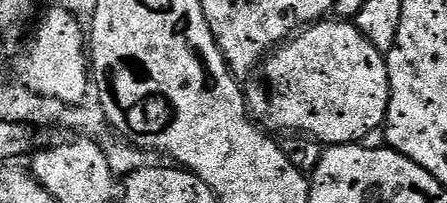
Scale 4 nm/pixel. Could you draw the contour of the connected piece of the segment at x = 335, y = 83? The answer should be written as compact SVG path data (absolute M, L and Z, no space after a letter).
M333 18L310 23L298 30L264 60L269 111L274 121L293 131L307 131L308 136L316 137L327 145L364 140L364 135L371 134L381 122L386 122L394 84L390 60L385 60L384 53L377 48L380 46L356 22Z

